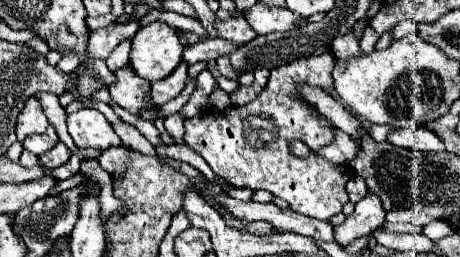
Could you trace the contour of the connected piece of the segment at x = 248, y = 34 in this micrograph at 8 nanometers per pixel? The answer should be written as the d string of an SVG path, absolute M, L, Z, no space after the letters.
M229 18L227 22L219 22L217 30L219 30L221 38L227 38L227 40L231 40L235 44L245 44L245 42L249 42L249 40L253 40L257 36L257 32L247 24L245 18L241 18L241 20Z

